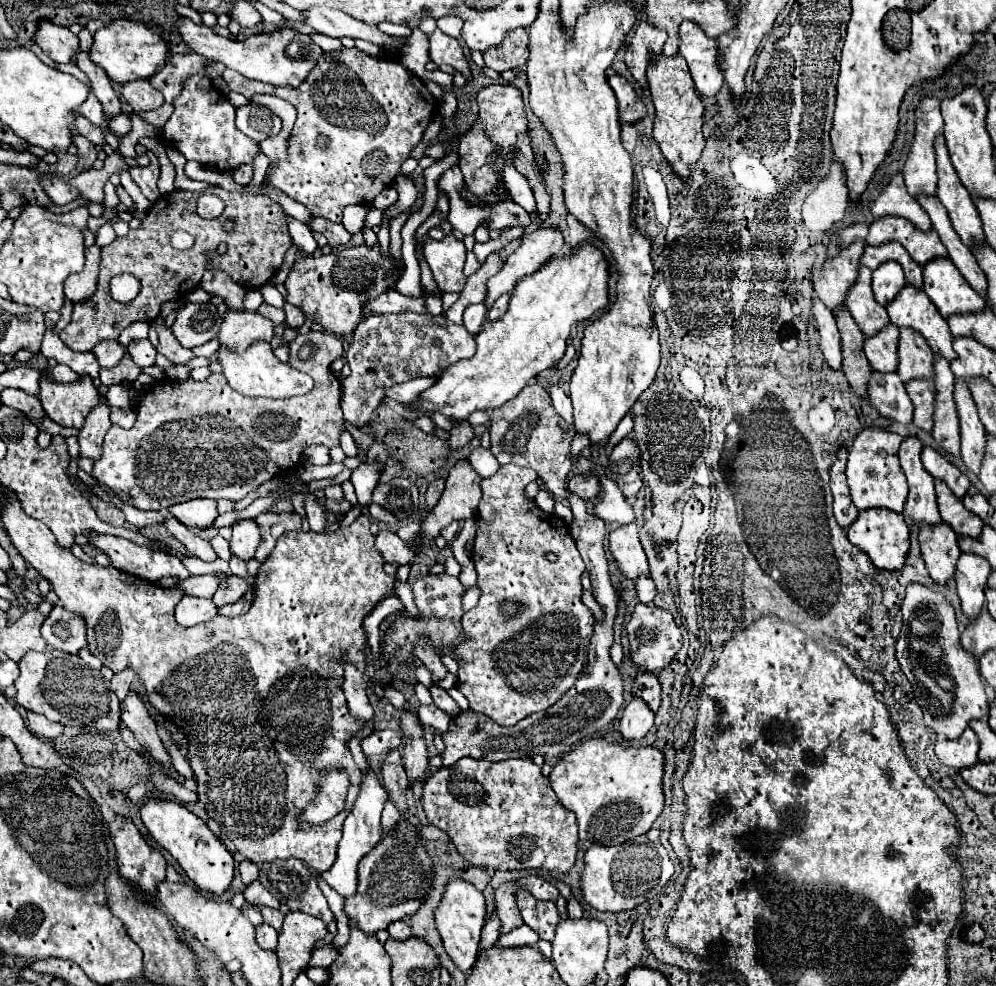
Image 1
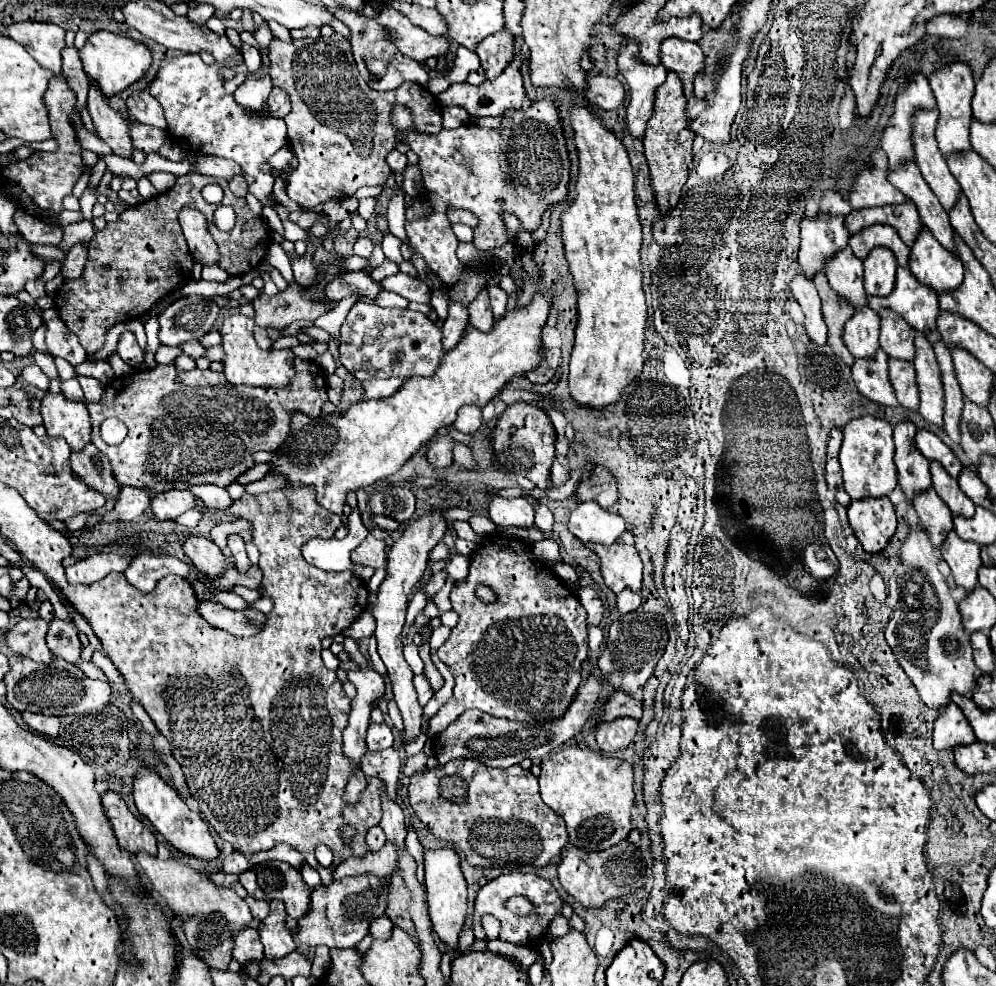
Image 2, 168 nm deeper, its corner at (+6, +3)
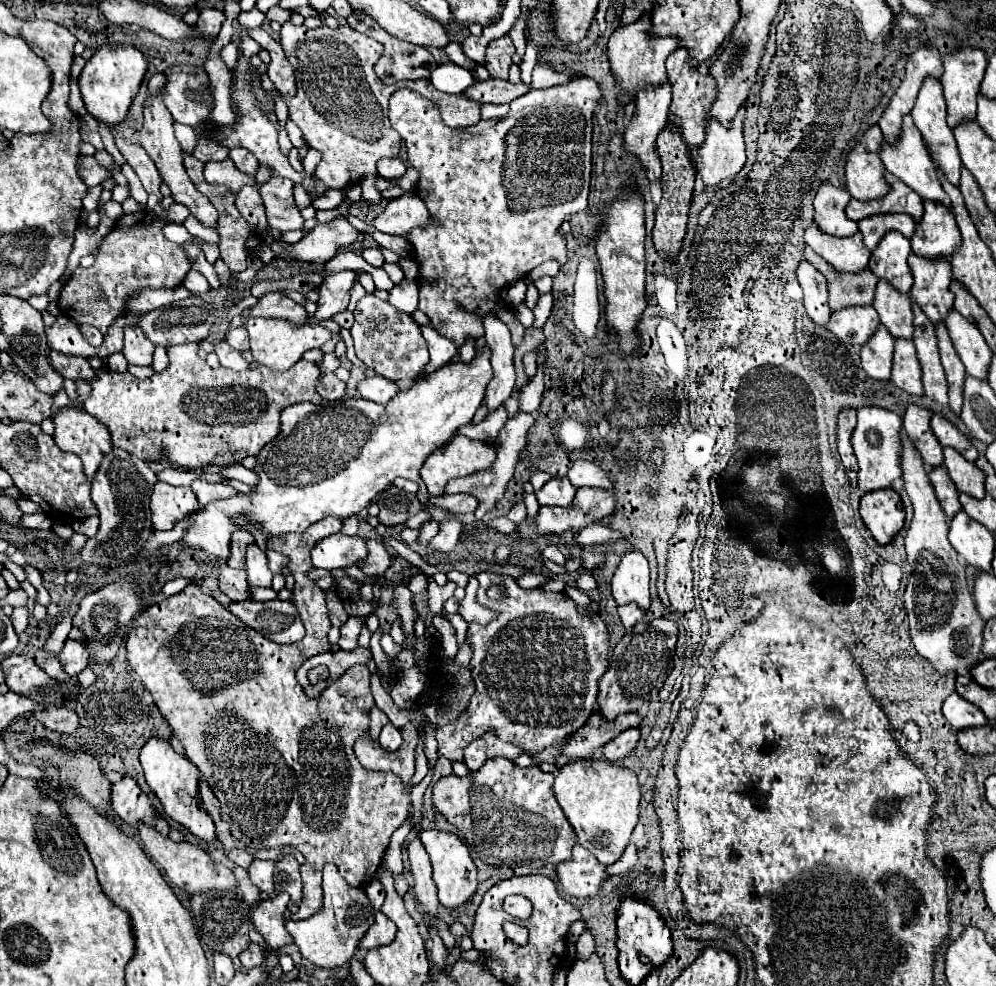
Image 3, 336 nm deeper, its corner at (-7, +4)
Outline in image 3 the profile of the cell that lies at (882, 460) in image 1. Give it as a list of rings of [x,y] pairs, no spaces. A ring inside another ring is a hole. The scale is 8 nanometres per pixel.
[[[860,407],[858,409],[858,423],[852,433],[852,449],[858,459],[858,487],[864,493],[878,491],[890,487],[890,483],[902,477],[900,469],[900,437],[902,437],[902,419],[886,409],[880,407]]]

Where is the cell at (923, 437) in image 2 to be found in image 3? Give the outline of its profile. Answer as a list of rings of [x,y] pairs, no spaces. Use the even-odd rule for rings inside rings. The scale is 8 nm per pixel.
[[[934,413],[932,417],[932,431],[938,437],[938,441],[944,447],[954,447],[958,453],[962,453],[968,461],[976,461],[978,449],[972,445],[972,441],[954,425],[950,423],[942,413]]]

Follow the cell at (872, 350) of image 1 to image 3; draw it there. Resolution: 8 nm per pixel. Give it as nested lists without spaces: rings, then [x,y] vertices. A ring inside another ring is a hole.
[[[872,305],[846,307],[844,311],[832,311],[826,329],[850,345],[864,345],[876,331],[880,319]]]

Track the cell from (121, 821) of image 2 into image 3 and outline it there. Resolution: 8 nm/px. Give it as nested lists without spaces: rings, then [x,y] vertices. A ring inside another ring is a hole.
[[[122,777],[120,781],[112,783],[110,789],[112,789],[112,809],[128,825],[136,827],[138,821],[144,821],[162,835],[168,835],[170,831],[168,821],[154,811],[152,801],[148,799],[146,793],[142,793],[142,789],[132,777]]]

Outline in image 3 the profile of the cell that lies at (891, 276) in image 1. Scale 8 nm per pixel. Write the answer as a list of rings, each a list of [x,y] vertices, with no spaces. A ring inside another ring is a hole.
[[[896,231],[886,233],[878,247],[872,251],[868,267],[880,279],[886,279],[892,287],[902,293],[908,293],[912,287],[912,275],[908,269],[908,255],[912,253],[910,241]]]

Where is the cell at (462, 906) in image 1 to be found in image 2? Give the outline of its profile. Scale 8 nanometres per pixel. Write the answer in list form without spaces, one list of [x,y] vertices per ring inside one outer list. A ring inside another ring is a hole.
[[[425,850],[425,886],[429,902],[429,918],[433,922],[433,932],[447,944],[453,952],[461,954],[457,940],[467,916],[467,882],[459,868],[459,856],[455,850]]]

